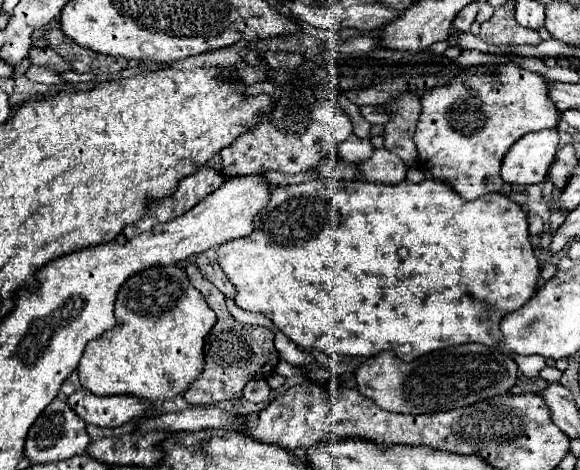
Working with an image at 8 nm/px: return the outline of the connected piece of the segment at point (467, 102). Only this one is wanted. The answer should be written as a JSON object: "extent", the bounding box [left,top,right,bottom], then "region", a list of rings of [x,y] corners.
{"extent":[414,66,560,200],"region":[[[496,66],[496,76],[468,74],[422,98],[414,142],[432,178],[452,186],[462,198],[476,200],[502,190],[500,164],[508,148],[528,132],[556,128],[560,112],[546,96],[546,80],[516,66]]]}

